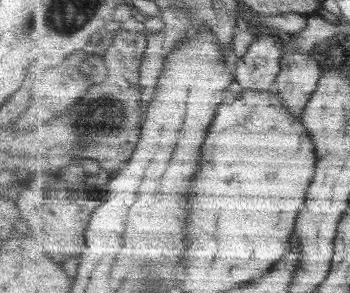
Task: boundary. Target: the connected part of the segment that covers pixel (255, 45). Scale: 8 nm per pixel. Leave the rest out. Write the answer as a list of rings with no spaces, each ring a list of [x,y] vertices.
[[[264,35],[256,38],[250,46],[246,55],[235,61],[236,75],[238,83],[244,85],[244,89],[258,92],[272,92],[282,70],[282,47],[287,41],[287,37],[281,35]]]

